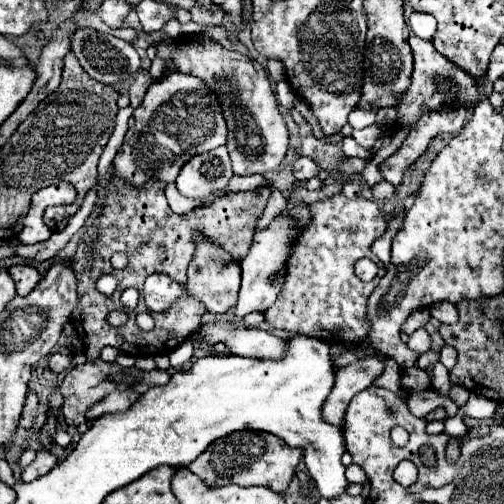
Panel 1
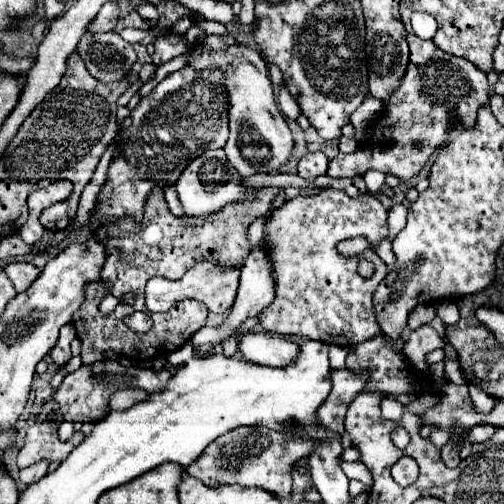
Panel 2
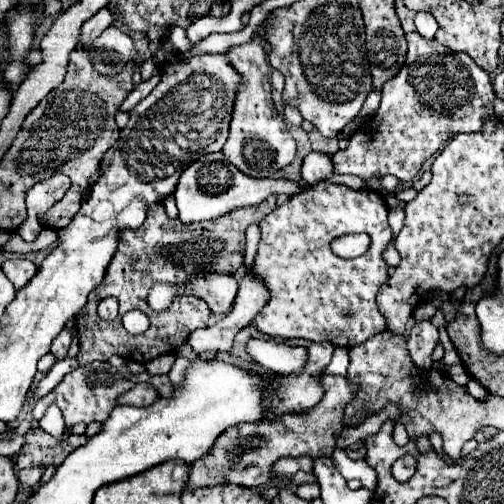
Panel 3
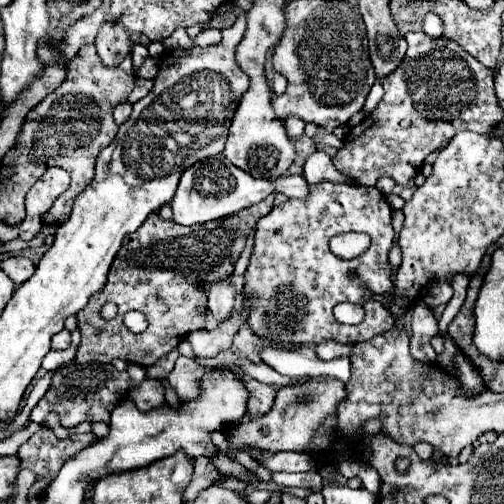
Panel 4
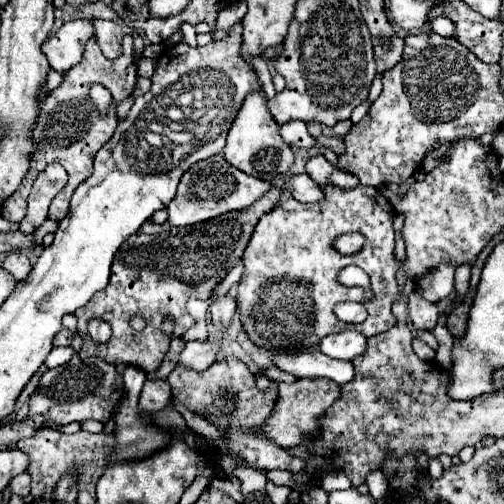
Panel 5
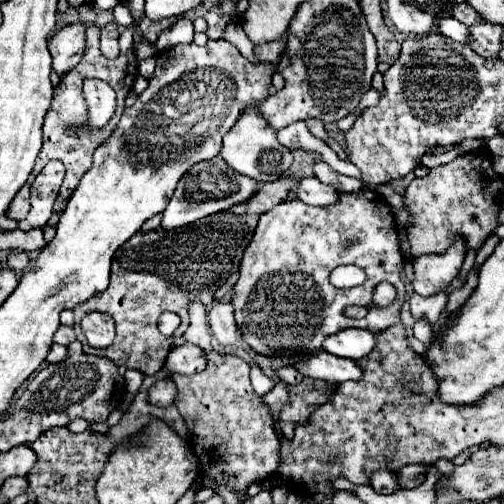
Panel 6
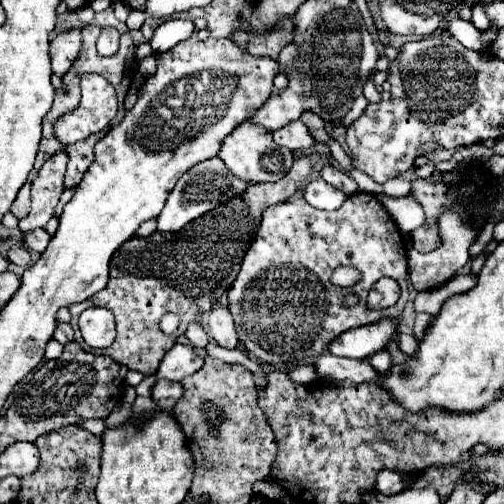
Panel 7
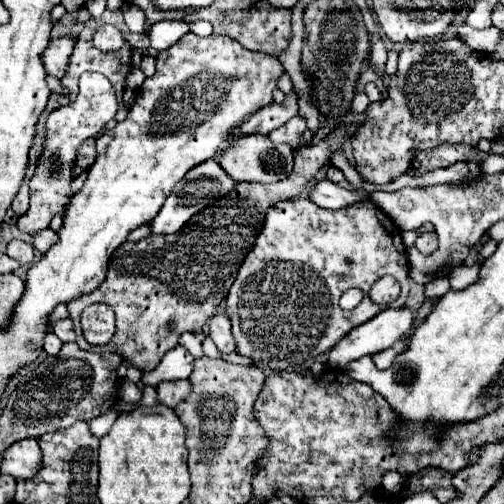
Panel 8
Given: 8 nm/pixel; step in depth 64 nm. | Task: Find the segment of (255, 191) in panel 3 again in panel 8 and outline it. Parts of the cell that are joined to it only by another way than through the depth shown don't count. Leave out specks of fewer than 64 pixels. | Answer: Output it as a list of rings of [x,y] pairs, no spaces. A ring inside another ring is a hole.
[[[214,158],[192,168],[192,172],[188,172],[188,176],[184,176],[184,180],[180,180],[180,184],[176,184],[176,188],[172,188],[172,192],[170,192],[168,200],[164,202],[164,208],[158,212],[156,220],[150,222],[152,234],[174,234],[174,232],[178,232],[196,212],[204,210],[208,204],[212,204],[220,196],[226,196],[228,192],[232,192],[234,186],[236,186],[236,182],[224,172],[224,168],[220,168],[220,164]],[[320,180],[310,188],[308,200],[314,202],[316,206],[320,206],[320,208],[338,210],[338,208],[344,208],[344,206],[368,200],[368,194],[364,194],[362,190],[348,192],[348,190],[344,190],[344,188],[336,186],[336,184],[332,184],[330,180]]]

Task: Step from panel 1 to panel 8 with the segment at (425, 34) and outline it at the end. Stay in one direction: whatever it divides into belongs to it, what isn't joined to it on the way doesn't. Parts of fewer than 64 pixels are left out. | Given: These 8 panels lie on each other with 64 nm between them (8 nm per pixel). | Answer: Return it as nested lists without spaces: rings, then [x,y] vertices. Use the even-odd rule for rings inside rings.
[[[462,22],[458,26],[458,36],[462,42],[466,42],[472,50],[476,52],[484,52],[484,54],[492,54],[494,46],[500,40],[500,30],[498,28],[488,28],[488,30],[476,30],[470,28],[466,22]]]

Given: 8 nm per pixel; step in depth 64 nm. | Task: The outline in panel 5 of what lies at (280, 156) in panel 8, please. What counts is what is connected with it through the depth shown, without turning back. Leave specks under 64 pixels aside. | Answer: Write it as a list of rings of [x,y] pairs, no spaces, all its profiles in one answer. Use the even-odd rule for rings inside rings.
[[[262,90],[248,94],[244,104],[240,106],[240,110],[232,122],[232,128],[228,130],[224,158],[238,170],[242,170],[254,178],[260,178],[260,180],[272,182],[278,176],[288,174],[288,170],[294,162],[294,152],[288,144],[284,144],[284,140],[280,136],[280,126],[276,124],[276,120],[272,120],[272,114],[268,112],[268,106],[266,106],[266,94]]]

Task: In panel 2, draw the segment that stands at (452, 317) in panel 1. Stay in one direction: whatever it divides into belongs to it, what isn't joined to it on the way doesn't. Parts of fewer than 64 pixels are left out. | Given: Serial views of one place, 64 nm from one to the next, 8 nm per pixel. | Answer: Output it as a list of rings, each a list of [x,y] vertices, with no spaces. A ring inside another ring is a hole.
[[[440,300],[436,302],[436,316],[444,322],[444,324],[456,324],[458,316],[458,306],[452,300]]]

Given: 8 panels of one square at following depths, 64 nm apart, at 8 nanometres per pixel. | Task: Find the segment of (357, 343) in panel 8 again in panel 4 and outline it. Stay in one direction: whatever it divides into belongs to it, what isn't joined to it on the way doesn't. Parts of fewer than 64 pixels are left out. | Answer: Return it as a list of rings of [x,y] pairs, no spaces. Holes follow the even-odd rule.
[[[326,340],[322,344],[318,344],[314,348],[316,356],[320,356],[320,360],[332,360],[336,356],[350,356],[352,354],[352,348],[354,344],[340,344],[340,342],[332,342],[332,340]]]

